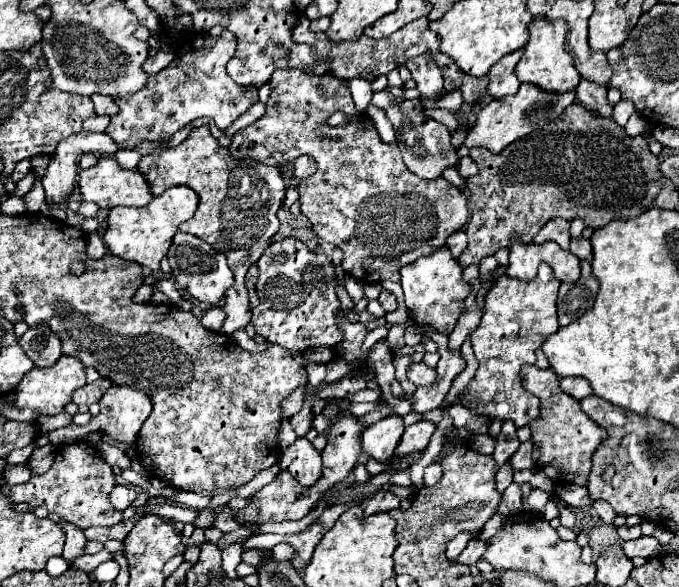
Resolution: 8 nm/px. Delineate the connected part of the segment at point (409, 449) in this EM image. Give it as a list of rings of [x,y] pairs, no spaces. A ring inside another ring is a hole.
[[[418,421],[418,423],[412,423],[406,427],[404,435],[402,435],[402,441],[400,445],[396,447],[396,453],[394,453],[394,459],[392,463],[398,465],[398,459],[404,459],[406,455],[414,455],[414,453],[422,453],[426,447],[428,447],[428,441],[434,433],[436,425],[430,423],[430,421]]]

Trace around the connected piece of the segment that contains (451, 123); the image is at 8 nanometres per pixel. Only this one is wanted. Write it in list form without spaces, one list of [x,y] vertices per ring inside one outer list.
[[[426,109],[424,115],[444,124],[450,132],[458,127],[455,113],[446,109]]]

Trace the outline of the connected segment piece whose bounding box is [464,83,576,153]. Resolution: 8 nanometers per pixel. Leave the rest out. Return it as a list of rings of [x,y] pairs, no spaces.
[[[522,83],[516,95],[494,99],[480,111],[478,121],[468,131],[464,145],[468,149],[484,147],[492,153],[500,153],[512,141],[516,141],[516,139],[532,133],[534,129],[550,123],[552,119],[556,119],[574,101],[576,101],[576,95],[546,95],[546,91],[538,91],[538,87],[530,87],[530,85]]]

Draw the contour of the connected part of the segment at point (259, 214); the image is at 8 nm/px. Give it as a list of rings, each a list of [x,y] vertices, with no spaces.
[[[206,125],[196,127],[190,137],[178,147],[142,157],[138,169],[144,175],[152,175],[152,195],[160,195],[174,185],[186,185],[198,193],[198,211],[188,223],[184,223],[184,227],[180,229],[182,233],[196,235],[222,253],[236,249],[236,263],[230,263],[230,269],[234,271],[234,285],[230,287],[230,291],[226,291],[226,321],[220,333],[232,335],[234,331],[244,329],[252,317],[248,309],[248,291],[244,287],[244,277],[248,269],[258,263],[264,249],[270,245],[270,239],[280,227],[276,213],[282,207],[286,195],[282,173],[276,167],[254,163],[252,159],[242,159],[242,163],[238,163],[238,159],[230,159],[228,149],[216,143]]]

